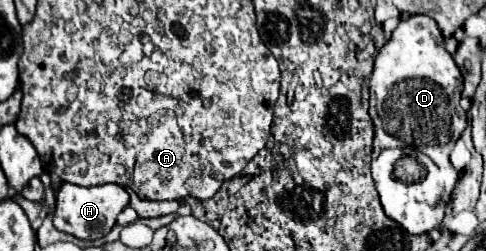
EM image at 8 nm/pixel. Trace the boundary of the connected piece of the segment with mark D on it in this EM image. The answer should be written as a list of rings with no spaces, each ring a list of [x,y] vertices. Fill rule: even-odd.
[[[409,16],[399,22],[391,40],[379,50],[375,58],[375,68],[371,74],[371,98],[369,98],[369,114],[375,124],[375,140],[373,140],[373,160],[371,160],[372,178],[379,192],[381,206],[385,214],[403,226],[409,234],[427,234],[433,228],[439,228],[445,218],[445,206],[453,192],[453,186],[459,178],[457,170],[449,162],[449,154],[459,140],[461,132],[467,126],[465,110],[459,106],[463,76],[457,68],[453,56],[445,50],[445,40],[437,22],[429,16]],[[401,156],[419,156],[419,161],[427,169],[427,176],[419,184],[411,184],[411,188],[399,188],[399,180],[393,178],[393,162]]]

